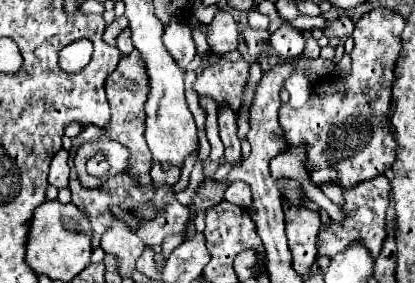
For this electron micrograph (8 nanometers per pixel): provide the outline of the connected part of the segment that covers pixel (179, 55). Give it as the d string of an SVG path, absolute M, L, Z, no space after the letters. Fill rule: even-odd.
M172 16L164 36L162 36L168 52L174 56L174 60L182 71L186 71L187 66L196 56L196 46L192 40L192 30L190 24L178 16Z

